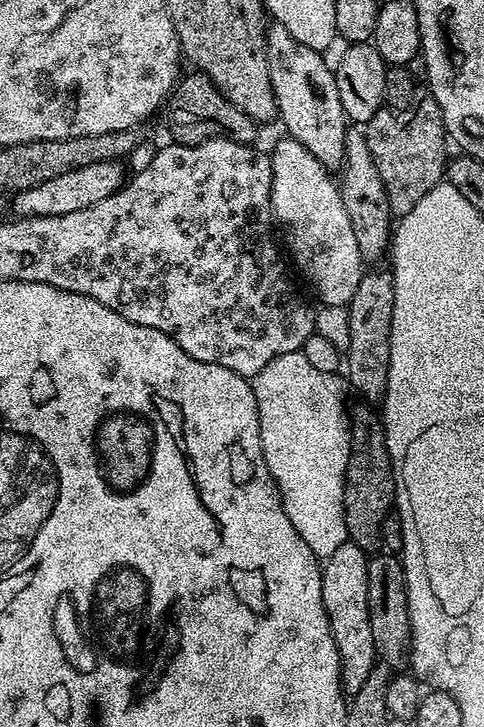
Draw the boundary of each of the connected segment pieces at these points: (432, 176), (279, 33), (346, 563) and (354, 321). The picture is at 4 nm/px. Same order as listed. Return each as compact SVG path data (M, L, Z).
M421 95L405 108L385 106L378 109L374 118L368 120L366 135L378 174L382 174L382 186L386 186L386 198L390 198L393 217L399 218L414 210L418 198L430 194L432 187L445 179L450 159L449 141L444 131L442 110L432 95Z
M271 21L265 40L272 93L277 113L283 120L287 135L300 142L329 171L343 167L345 136L350 130L338 93L335 71L324 60L325 55L298 42L281 23Z
M354 543L343 544L334 550L322 564L322 602L330 622L334 646L340 659L340 687L349 697L358 694L370 670L378 663L374 634L370 634L368 609L369 553Z
M365 271L364 277L358 282L358 290L354 290L354 298L347 304L350 318L350 346L346 353L347 383L356 392L361 392L363 399L368 402L380 402L384 399L384 391L388 385L390 374L390 330L392 329L392 315L394 314L394 286L391 271Z

